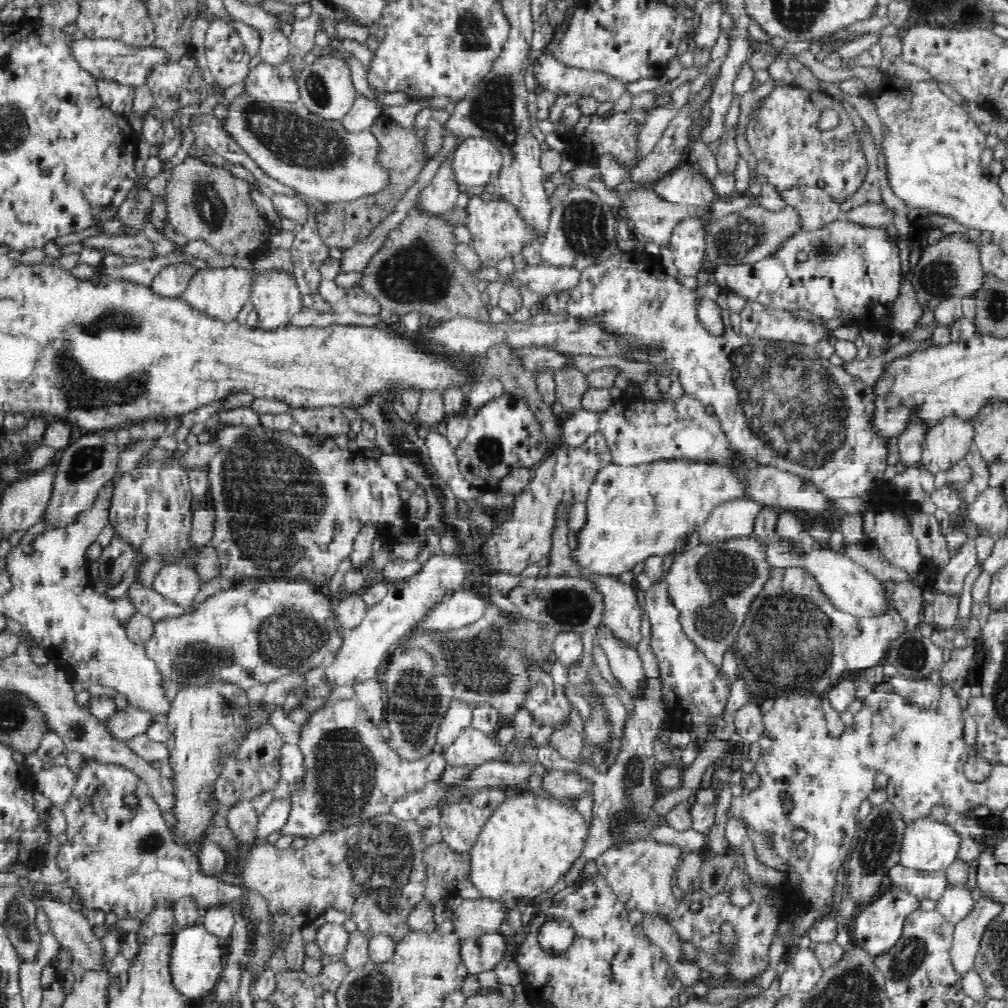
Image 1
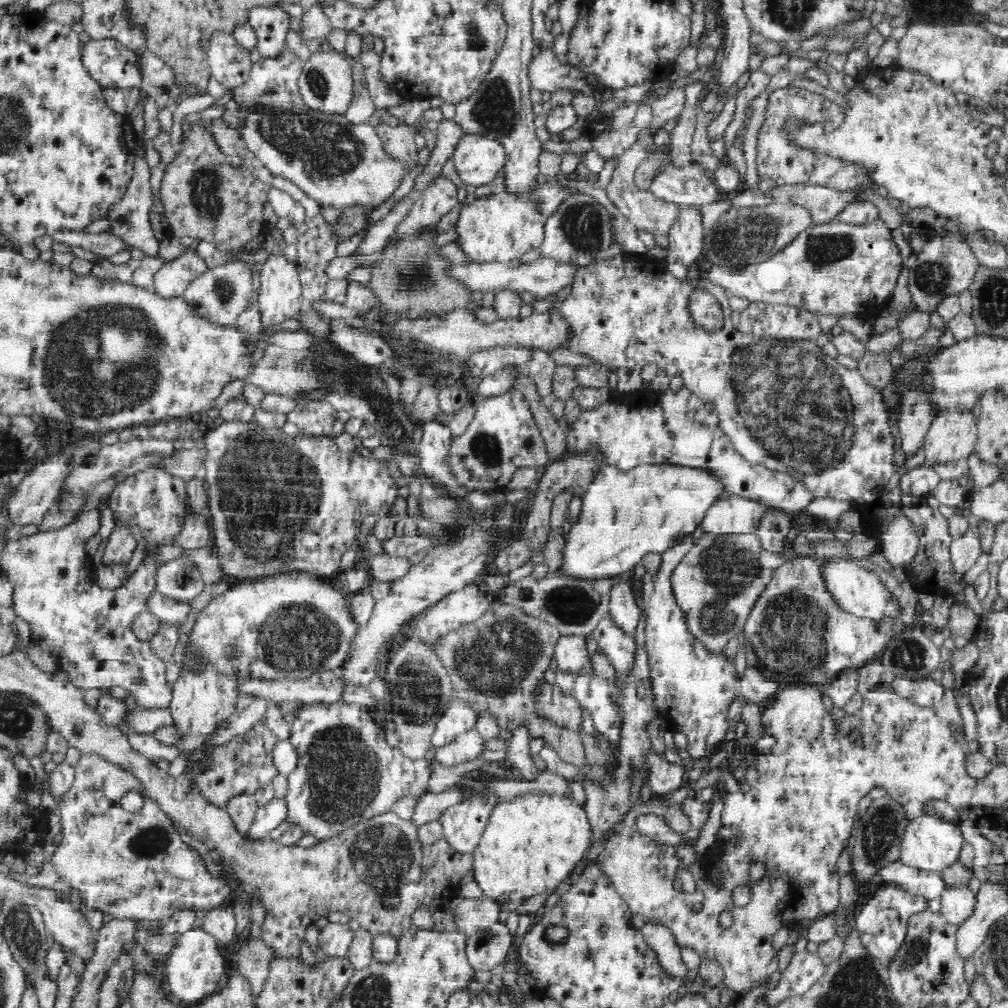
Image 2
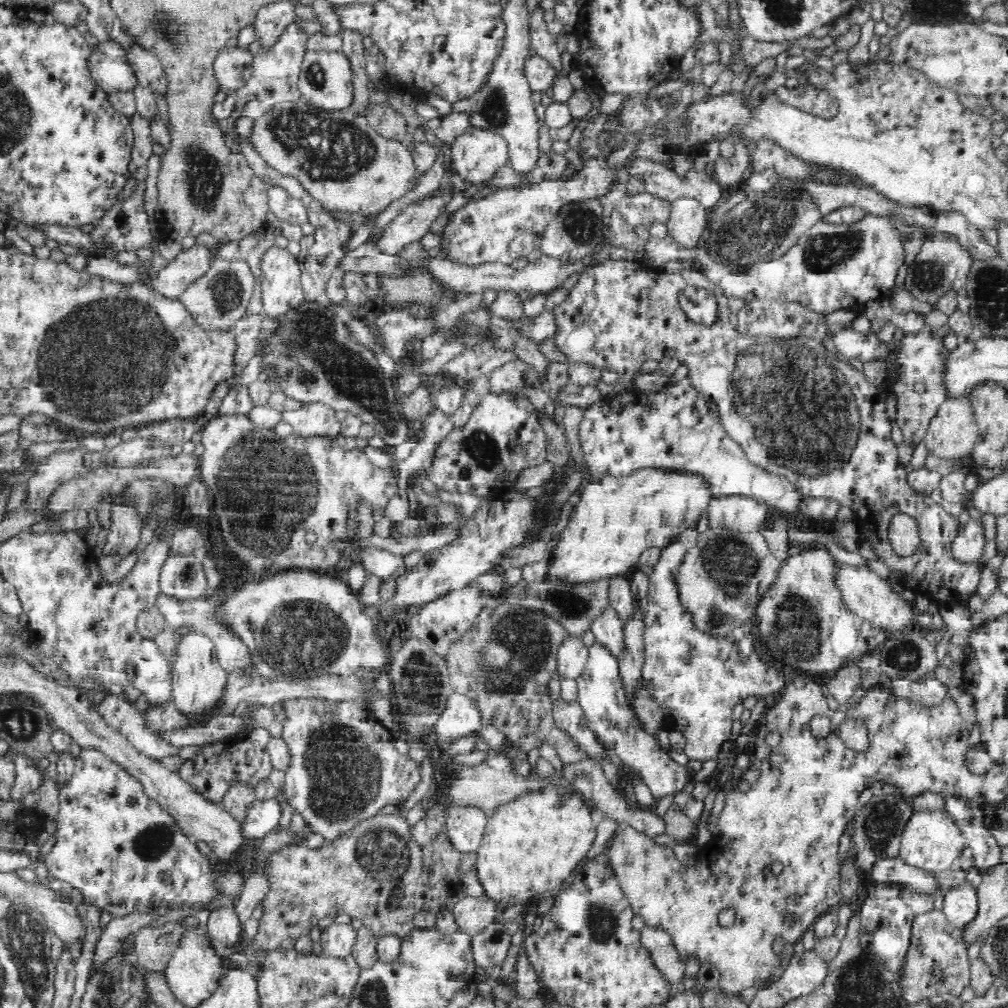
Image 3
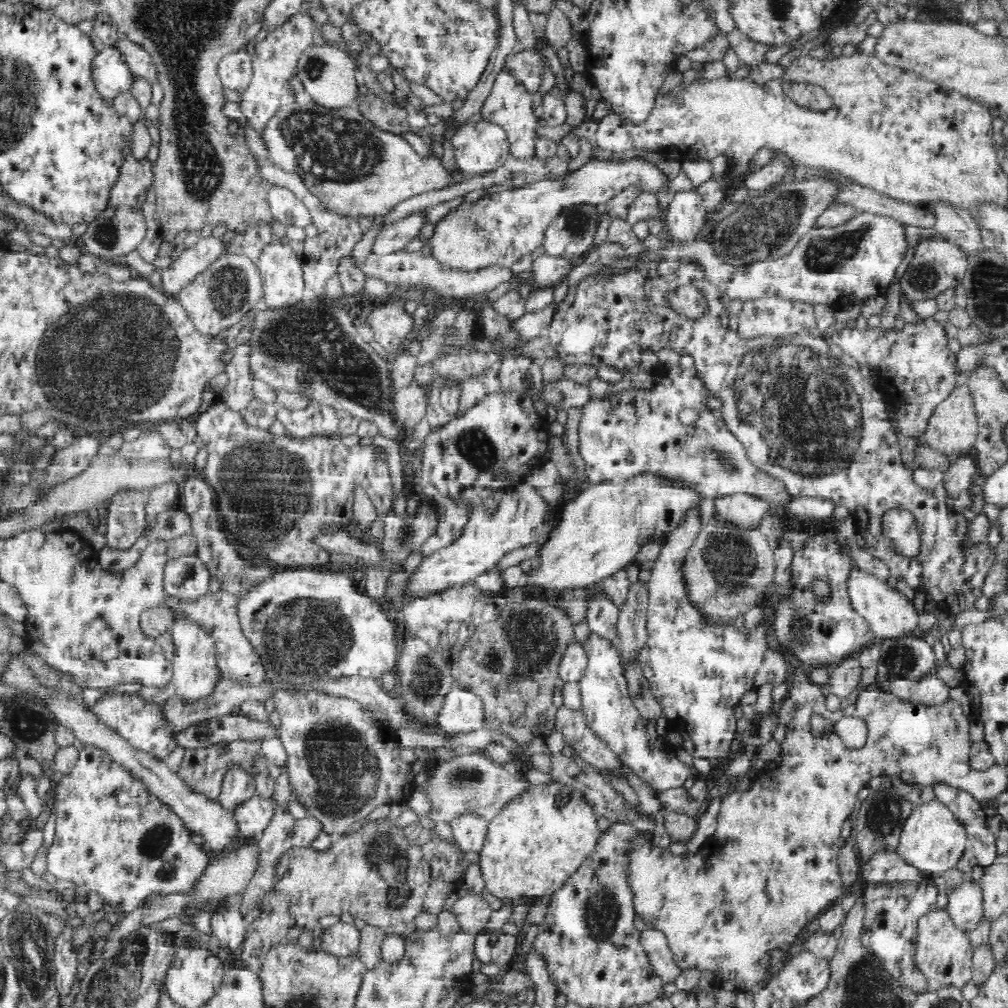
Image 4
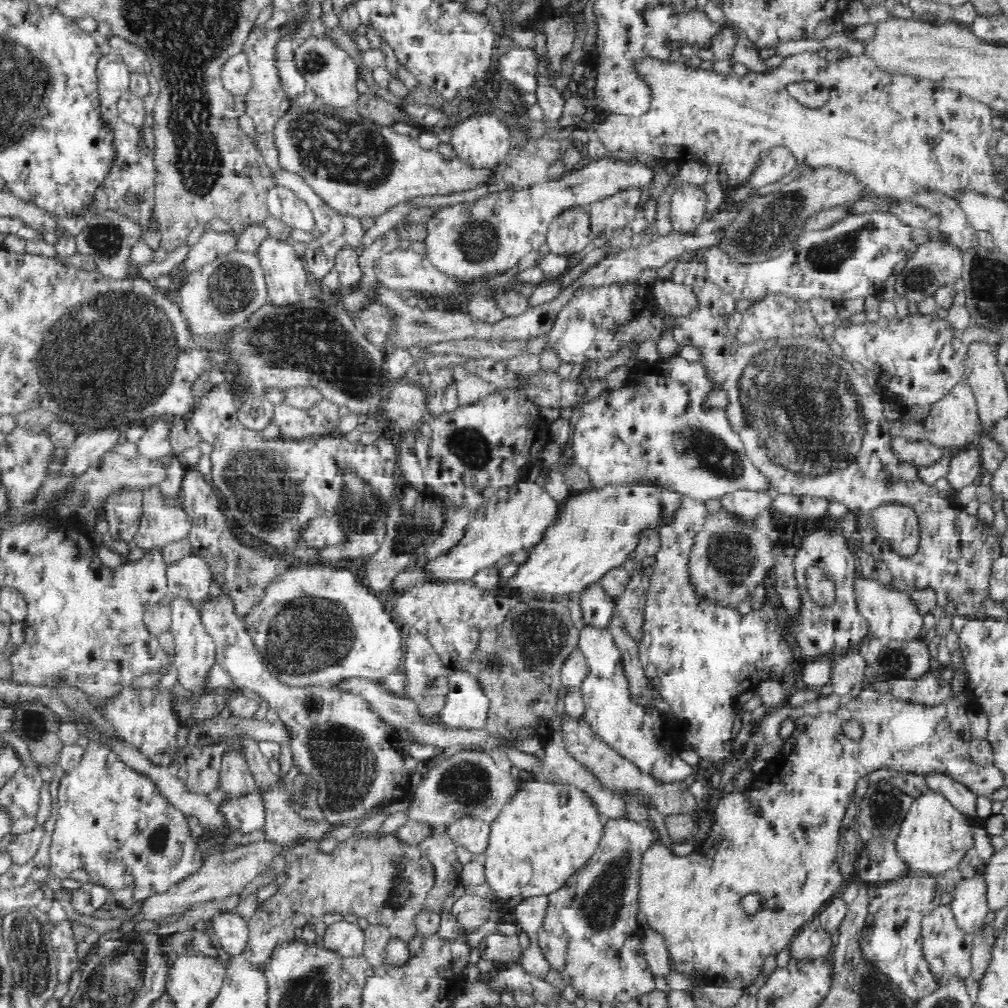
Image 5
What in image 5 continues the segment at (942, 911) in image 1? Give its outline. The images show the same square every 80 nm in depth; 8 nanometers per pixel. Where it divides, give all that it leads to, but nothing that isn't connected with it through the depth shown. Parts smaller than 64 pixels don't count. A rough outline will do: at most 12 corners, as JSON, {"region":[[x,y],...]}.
{"region":[[985,877],[959,882],[950,905],[958,927],[974,933],[989,913]]}

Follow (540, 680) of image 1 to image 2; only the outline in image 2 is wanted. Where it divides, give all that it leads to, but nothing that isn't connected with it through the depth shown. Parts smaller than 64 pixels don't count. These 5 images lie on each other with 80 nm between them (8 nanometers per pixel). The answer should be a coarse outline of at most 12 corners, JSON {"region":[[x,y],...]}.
{"region":[[547,681],[538,686],[537,712],[559,727],[582,732],[582,707]]}

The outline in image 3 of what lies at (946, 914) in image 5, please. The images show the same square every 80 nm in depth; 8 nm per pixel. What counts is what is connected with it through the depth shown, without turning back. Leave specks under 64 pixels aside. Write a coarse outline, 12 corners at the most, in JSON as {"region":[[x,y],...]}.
{"region":[[920,914],[904,974],[910,1006],[971,986],[964,930]]}

